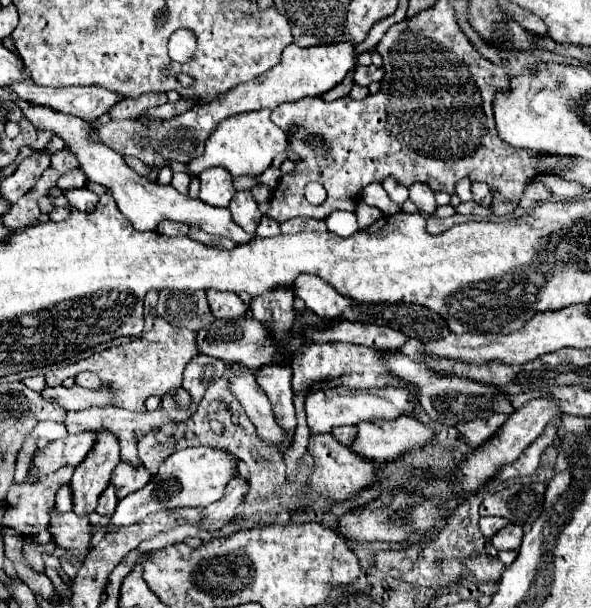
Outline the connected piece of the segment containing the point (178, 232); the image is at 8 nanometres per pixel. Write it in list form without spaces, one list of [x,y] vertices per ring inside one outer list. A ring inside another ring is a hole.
[[[164,220],[164,222],[160,222],[160,226],[158,226],[158,232],[160,234],[164,234],[164,236],[184,236],[184,234],[188,234],[188,224],[184,224],[184,222],[172,222],[172,220]]]

